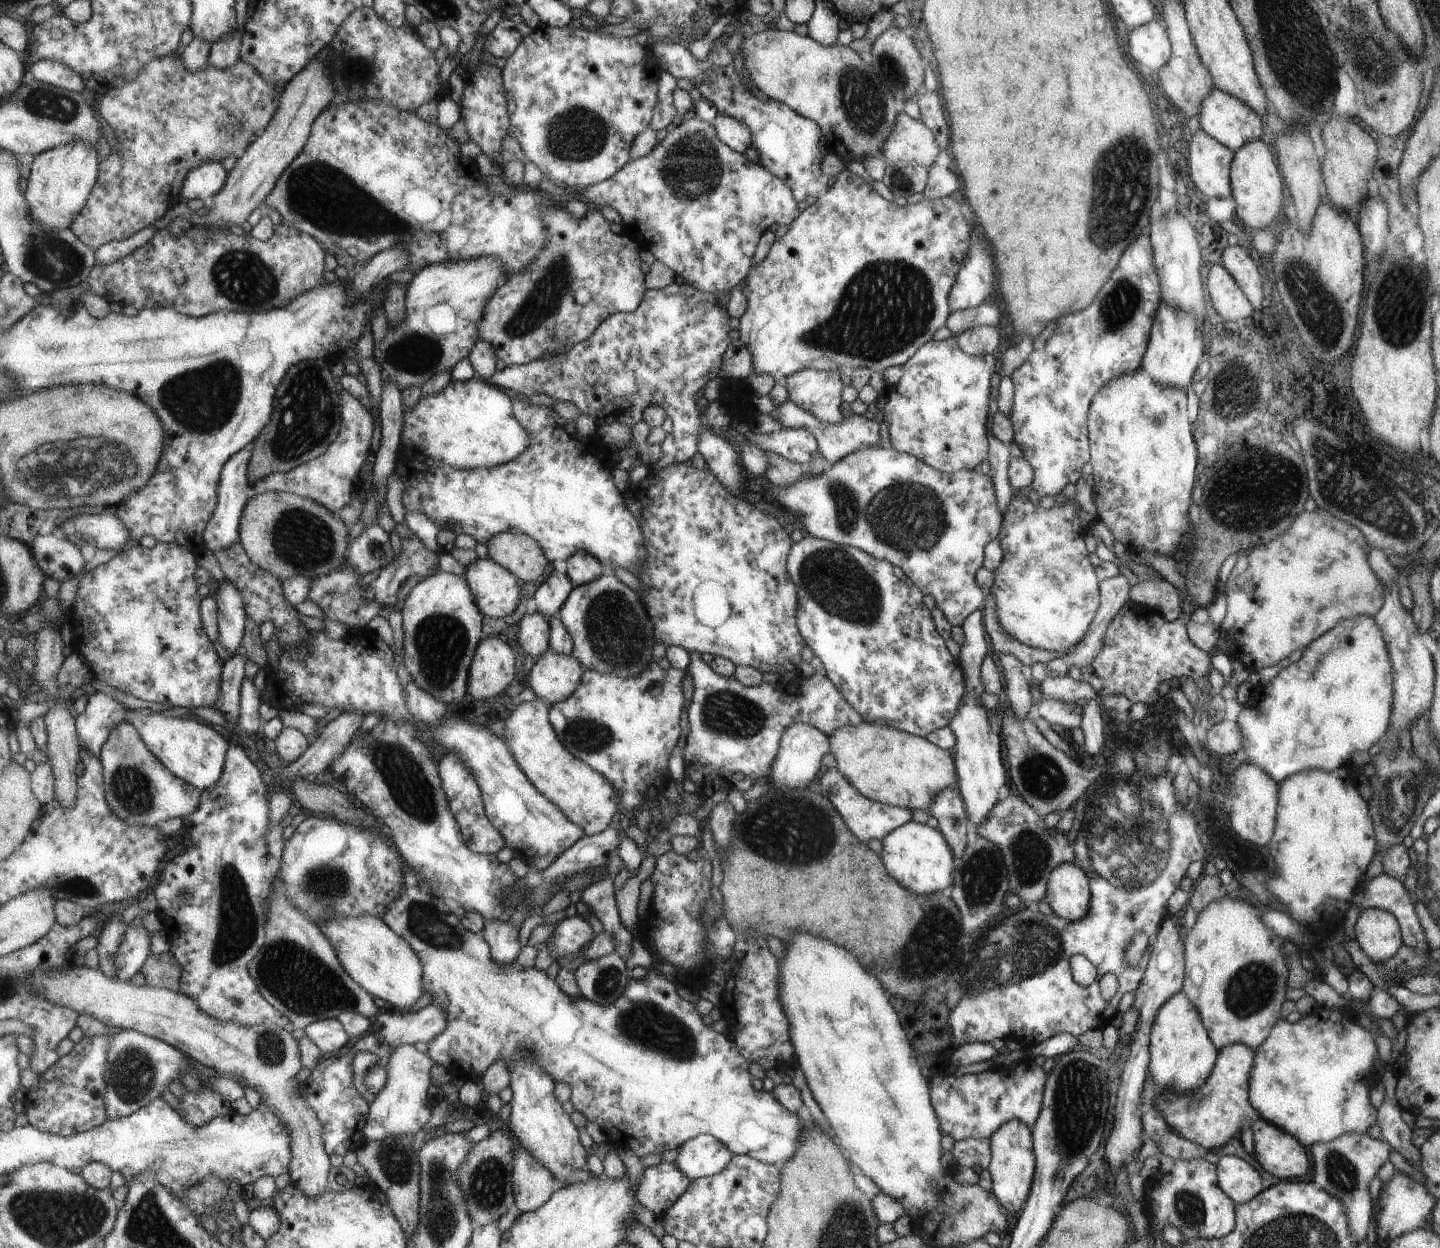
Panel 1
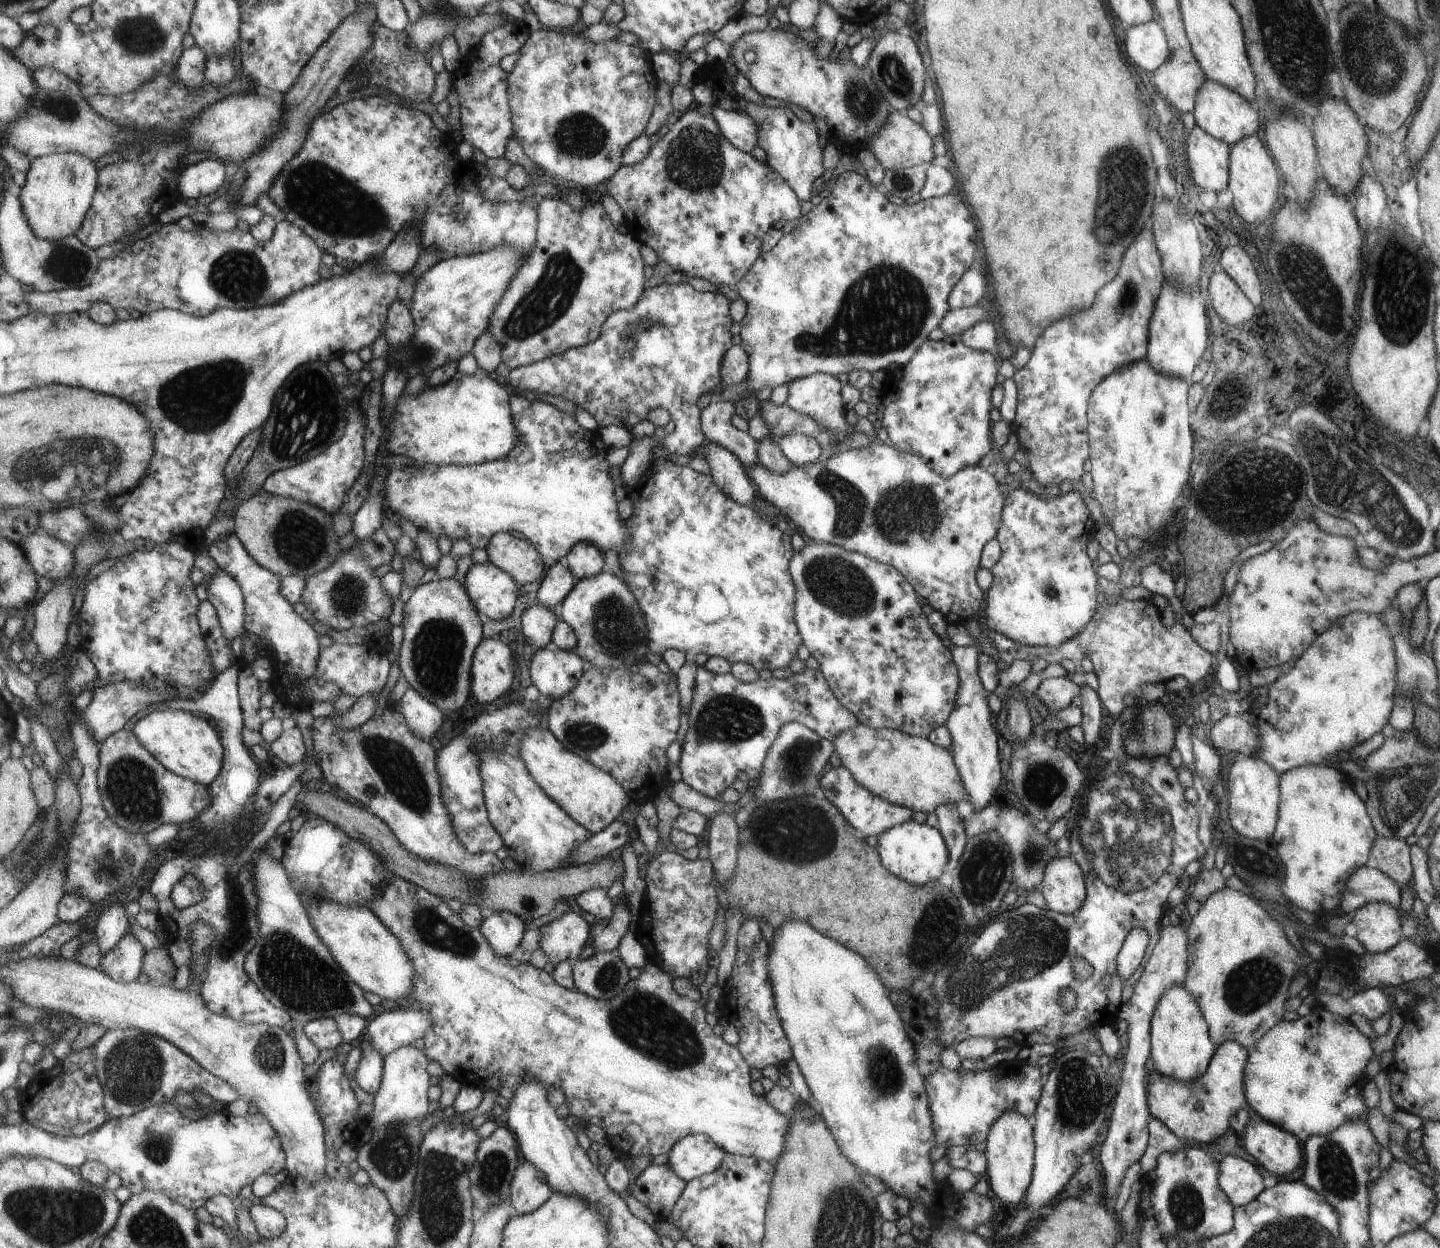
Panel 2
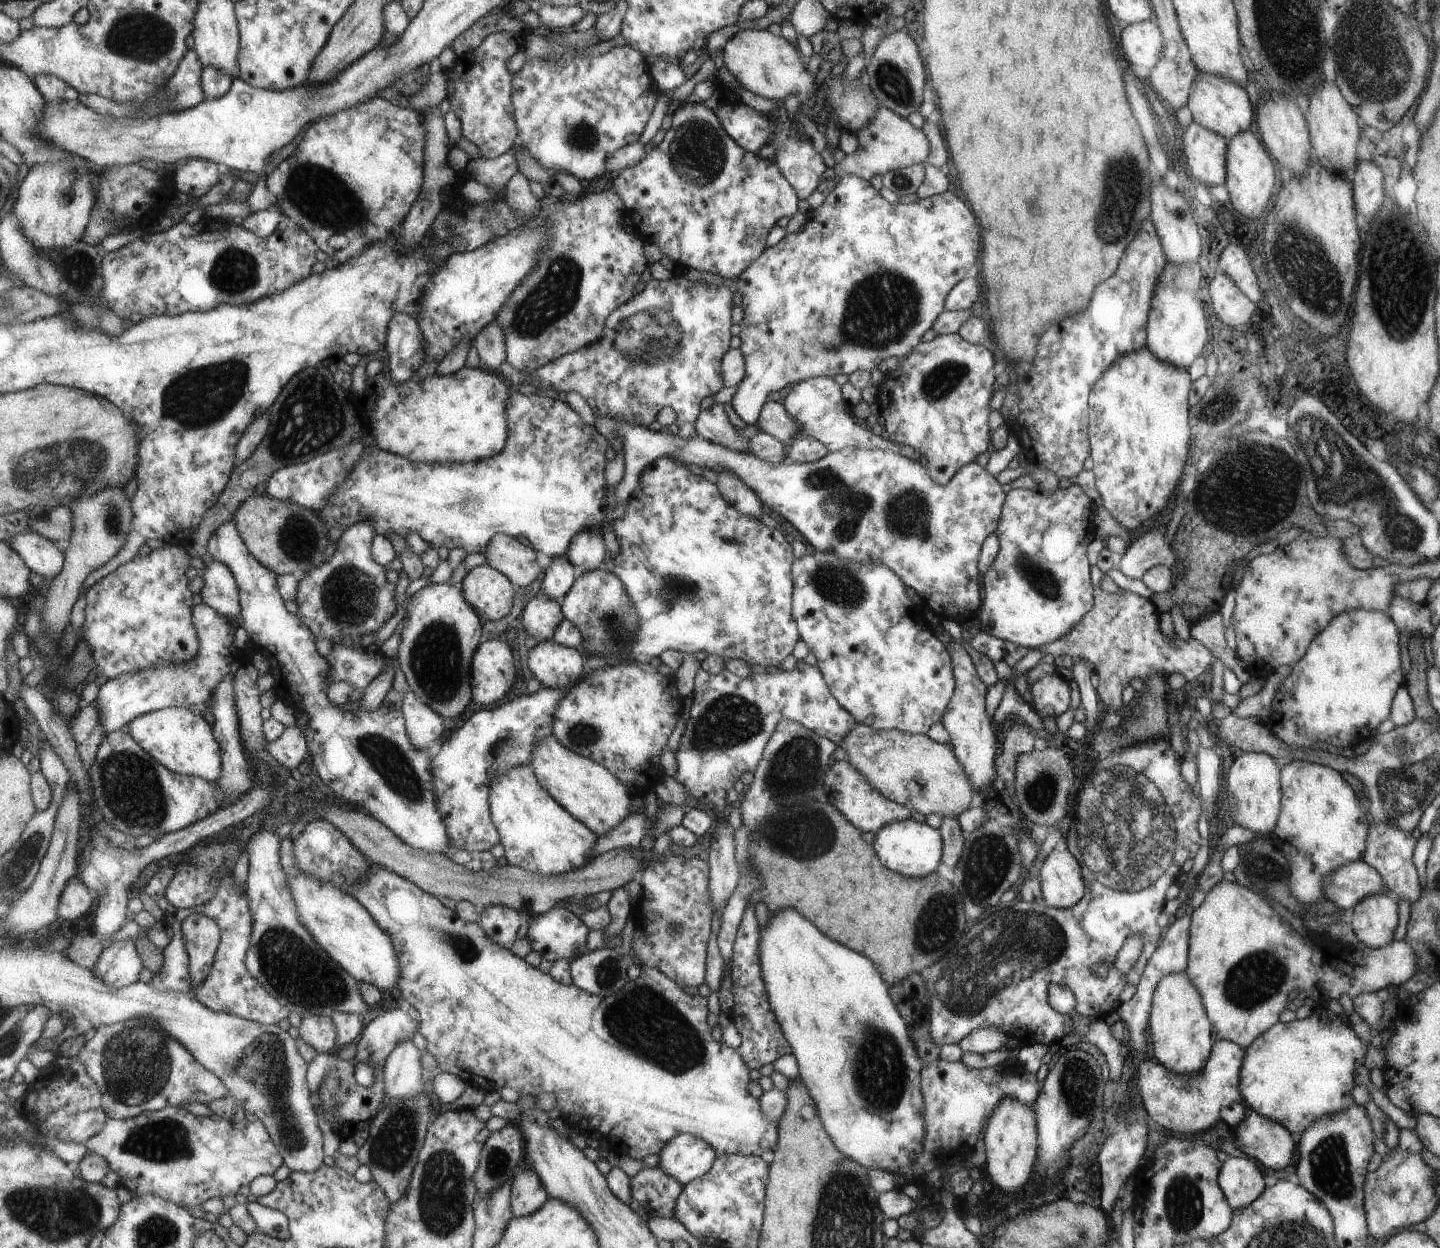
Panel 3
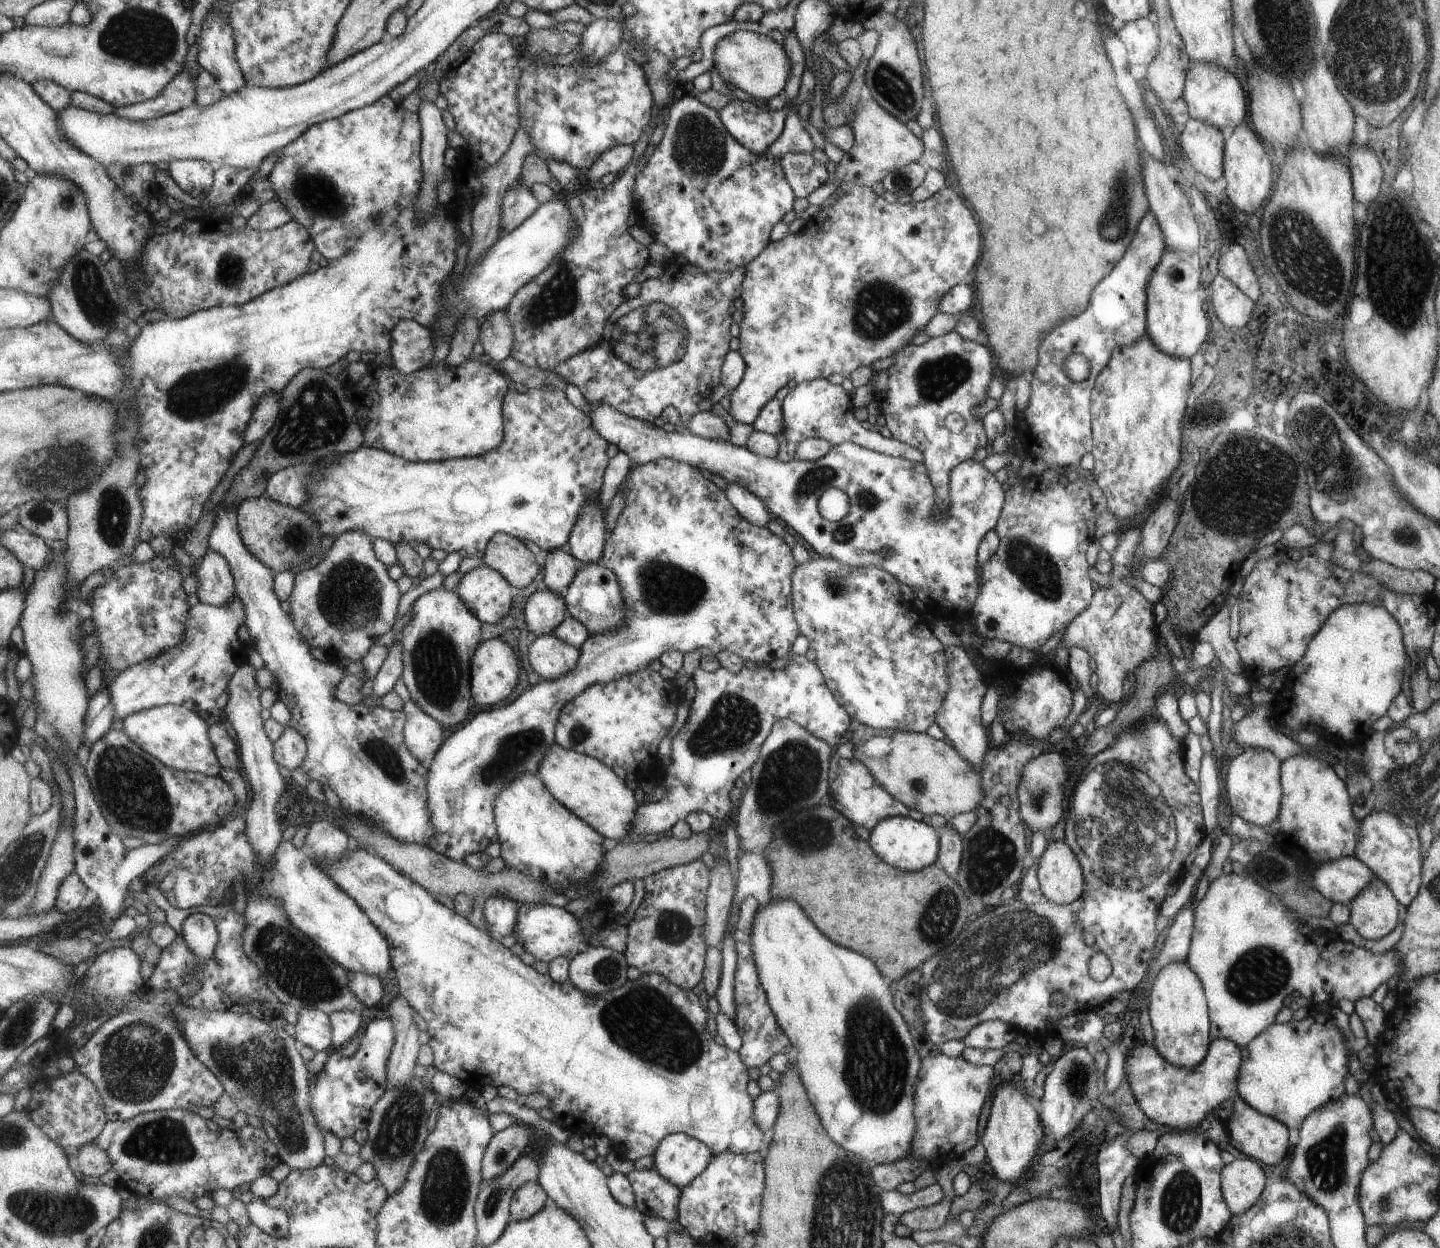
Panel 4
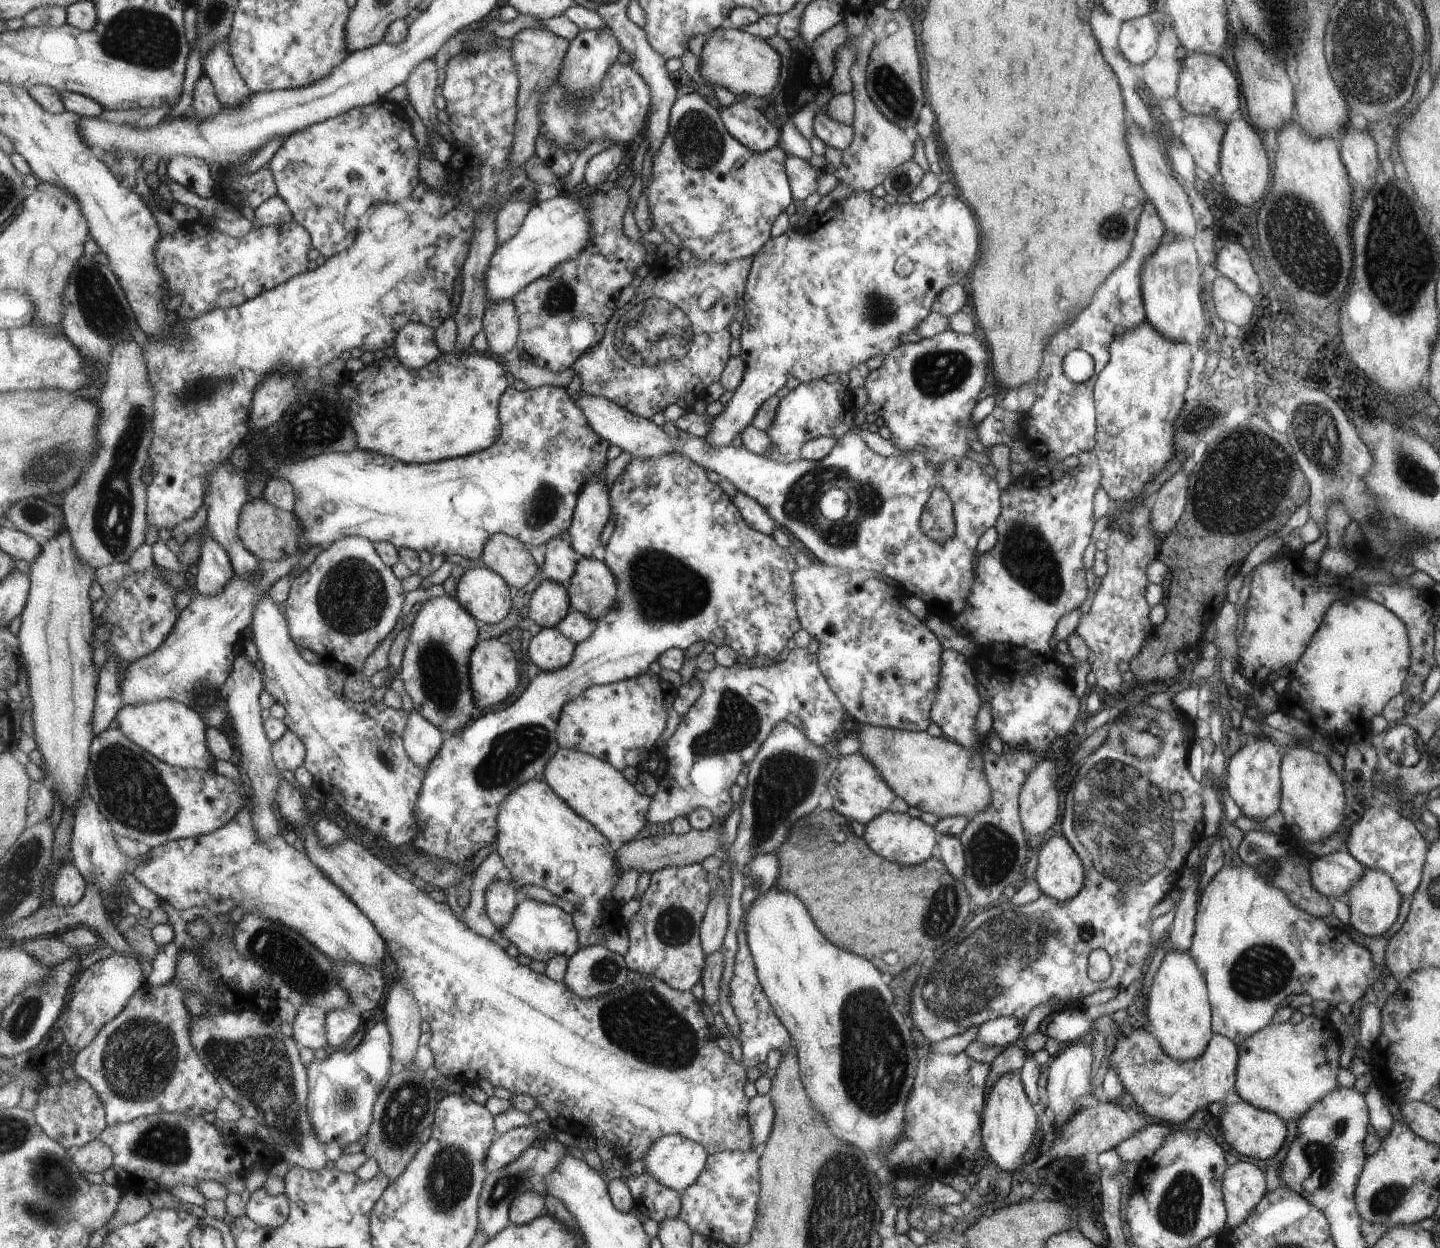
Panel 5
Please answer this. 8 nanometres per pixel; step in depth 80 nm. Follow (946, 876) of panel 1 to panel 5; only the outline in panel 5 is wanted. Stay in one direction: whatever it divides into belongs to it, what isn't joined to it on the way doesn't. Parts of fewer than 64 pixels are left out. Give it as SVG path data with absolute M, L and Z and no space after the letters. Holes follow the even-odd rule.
M882 812L881 815L864 824L862 839L879 856L897 862L897 864L917 864L931 857L931 850L935 844L936 836L931 825L923 823L919 818L909 817L907 813Z

